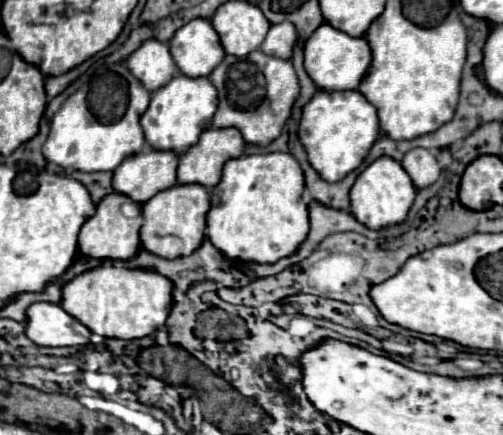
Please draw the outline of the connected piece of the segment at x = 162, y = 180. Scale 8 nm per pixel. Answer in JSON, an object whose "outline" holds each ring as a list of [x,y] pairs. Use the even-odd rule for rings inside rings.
{"outline":[[[146,149],[122,161],[122,165],[114,171],[112,187],[114,191],[142,205],[148,199],[152,199],[158,191],[176,185],[176,169],[176,153]]]}

